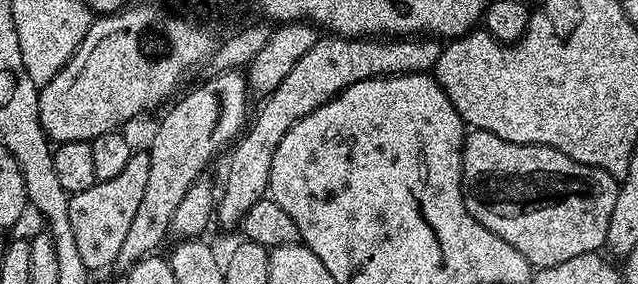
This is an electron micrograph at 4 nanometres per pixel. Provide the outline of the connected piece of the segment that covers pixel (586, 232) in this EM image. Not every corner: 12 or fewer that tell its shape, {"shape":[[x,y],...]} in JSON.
{"shape":[[464,136],[474,221],[533,268],[607,244],[620,183],[546,145]]}

